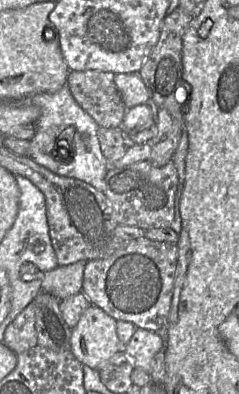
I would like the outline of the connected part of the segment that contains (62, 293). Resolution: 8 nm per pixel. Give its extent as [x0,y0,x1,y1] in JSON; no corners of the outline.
[41,261,87,300]

